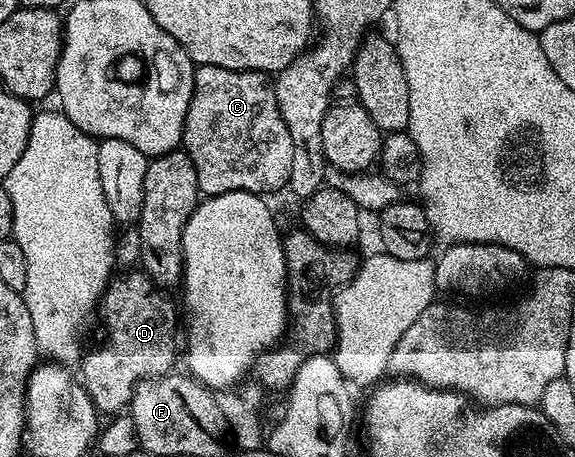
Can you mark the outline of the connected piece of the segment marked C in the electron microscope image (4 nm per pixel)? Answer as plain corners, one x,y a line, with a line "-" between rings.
197,66
182,147
191,156
197,189
206,197
231,191
270,196
288,187
293,159
291,132
283,124
273,82
260,71

